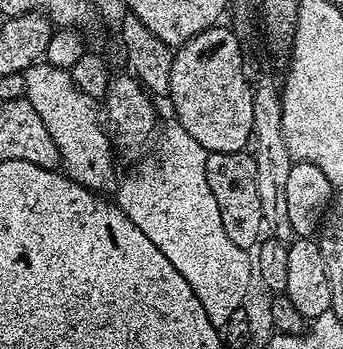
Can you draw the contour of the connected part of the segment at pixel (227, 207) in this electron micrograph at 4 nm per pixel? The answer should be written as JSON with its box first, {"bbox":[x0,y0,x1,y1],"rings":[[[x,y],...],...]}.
{"bbox":[206,150,265,251],"rings":[[[244,150],[209,154],[206,160],[206,180],[210,183],[210,192],[214,192],[214,200],[218,200],[226,236],[230,236],[230,241],[238,244],[238,248],[251,251],[261,241],[265,229],[262,208],[259,207],[257,165],[251,155]]]}

